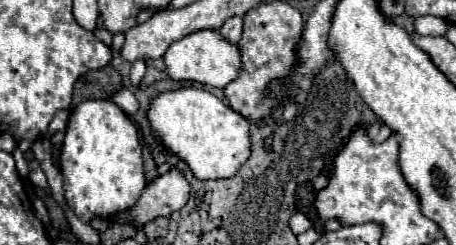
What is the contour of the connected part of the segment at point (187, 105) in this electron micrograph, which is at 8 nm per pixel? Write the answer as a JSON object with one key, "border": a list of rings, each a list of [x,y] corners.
{"border":[[[190,86],[158,94],[148,110],[148,120],[154,136],[170,152],[186,160],[194,176],[200,180],[232,178],[250,158],[252,142],[248,120],[204,88]]]}

